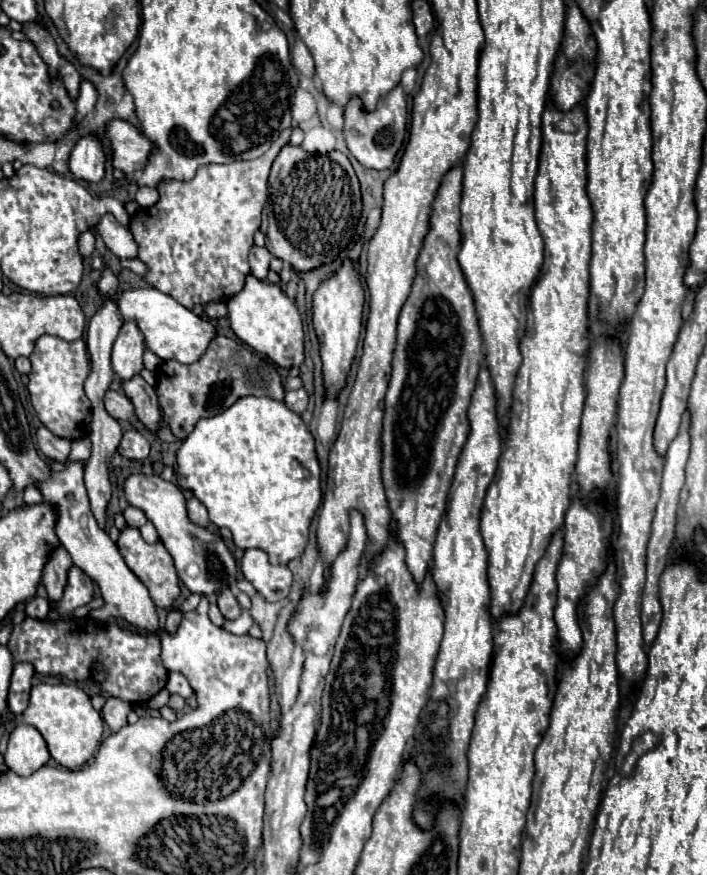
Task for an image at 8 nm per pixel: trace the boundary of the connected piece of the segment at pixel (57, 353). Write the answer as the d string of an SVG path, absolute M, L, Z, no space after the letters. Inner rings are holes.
M42 336L36 342L34 352L30 354L32 370L28 374L28 392L32 406L42 420L42 424L52 430L56 436L76 440L84 438L90 432L90 400L86 398L86 392L82 388L86 376L90 374L90 362L84 340L66 342L56 336Z

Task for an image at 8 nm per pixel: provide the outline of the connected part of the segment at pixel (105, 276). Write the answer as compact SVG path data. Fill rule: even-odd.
M104 270L104 272L102 272L102 278L100 278L100 282L98 282L98 290L100 290L104 296L110 298L110 296L116 292L116 286L118 286L116 276L114 276L110 270Z

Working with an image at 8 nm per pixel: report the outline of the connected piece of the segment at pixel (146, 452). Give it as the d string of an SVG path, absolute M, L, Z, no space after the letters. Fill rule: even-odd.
M128 430L122 436L118 452L130 460L146 460L150 456L150 442L136 430Z

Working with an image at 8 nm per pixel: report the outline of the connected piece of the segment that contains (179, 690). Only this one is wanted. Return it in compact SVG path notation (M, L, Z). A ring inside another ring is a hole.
M170 672L170 674L168 674L166 690L168 690L170 694L178 694L178 696L182 696L182 698L190 698L190 696L194 694L194 690L192 690L192 686L188 684L186 676L180 674L180 672Z

